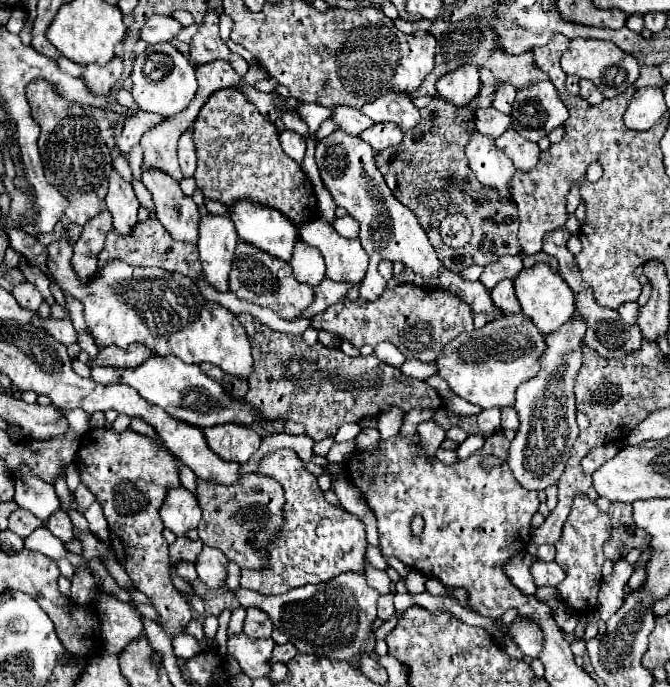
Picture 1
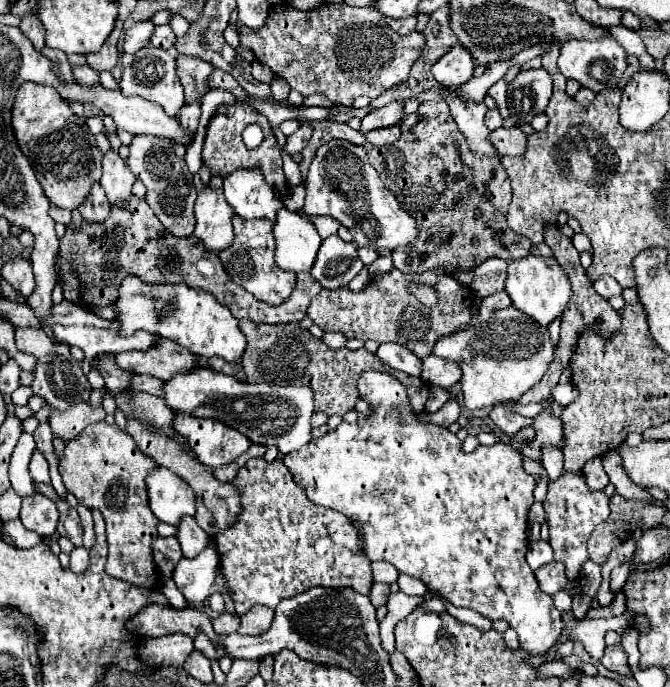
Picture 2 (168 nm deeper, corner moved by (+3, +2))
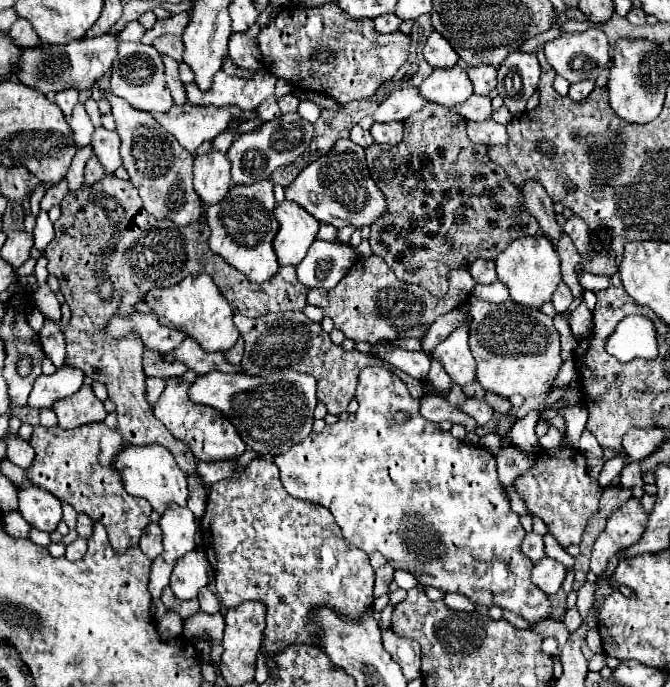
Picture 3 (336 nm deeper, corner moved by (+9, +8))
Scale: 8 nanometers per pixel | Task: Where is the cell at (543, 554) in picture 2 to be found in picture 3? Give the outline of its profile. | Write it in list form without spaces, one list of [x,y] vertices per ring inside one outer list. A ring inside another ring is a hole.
[[[526,533],[524,541],[522,541],[522,553],[532,561],[540,561],[544,557],[544,541],[540,535],[536,533]]]

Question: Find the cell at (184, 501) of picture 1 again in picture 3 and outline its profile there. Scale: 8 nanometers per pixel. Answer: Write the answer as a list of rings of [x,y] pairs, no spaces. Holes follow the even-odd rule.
[[[124,447],[124,451],[116,457],[116,469],[122,473],[124,487],[128,493],[146,499],[156,513],[164,513],[168,505],[186,505],[188,499],[188,485],[186,475],[180,471],[176,461],[172,459],[170,451],[164,447]]]

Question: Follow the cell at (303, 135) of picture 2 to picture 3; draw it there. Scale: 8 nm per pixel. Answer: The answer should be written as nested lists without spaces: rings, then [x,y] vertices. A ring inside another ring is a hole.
[[[282,201],[274,207],[278,233],[272,241],[280,265],[298,265],[318,233],[318,221],[312,219],[298,203]]]

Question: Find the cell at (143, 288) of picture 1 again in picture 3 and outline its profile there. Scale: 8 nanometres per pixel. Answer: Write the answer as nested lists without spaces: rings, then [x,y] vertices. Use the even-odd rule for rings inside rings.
[[[208,275],[186,277],[178,285],[166,289],[152,289],[144,295],[142,301],[152,309],[160,325],[174,327],[190,335],[204,351],[228,351],[240,337],[236,325],[232,323],[232,309],[228,301],[220,295],[220,291]]]

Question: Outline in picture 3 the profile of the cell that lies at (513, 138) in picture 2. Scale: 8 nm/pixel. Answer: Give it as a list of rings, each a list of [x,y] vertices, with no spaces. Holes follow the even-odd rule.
[[[492,119],[482,121],[482,123],[468,121],[468,137],[474,143],[482,143],[482,145],[506,145],[508,143],[506,125],[500,125]]]

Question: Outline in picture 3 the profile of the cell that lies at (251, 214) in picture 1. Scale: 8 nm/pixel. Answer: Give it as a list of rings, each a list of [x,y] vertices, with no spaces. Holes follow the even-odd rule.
[[[298,113],[282,115],[276,121],[268,121],[268,123],[260,125],[256,131],[242,133],[232,143],[232,147],[228,149],[228,159],[230,159],[230,165],[232,165],[232,169],[230,169],[232,183],[250,185],[250,183],[268,179],[274,169],[288,165],[290,161],[296,161],[306,151],[306,147],[310,145],[312,135],[314,135],[312,123],[302,119]]]

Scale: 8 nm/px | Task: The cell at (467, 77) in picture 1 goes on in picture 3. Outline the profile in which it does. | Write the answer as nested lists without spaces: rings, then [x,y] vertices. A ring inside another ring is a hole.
[[[432,31],[432,35],[428,37],[428,41],[424,45],[424,59],[434,69],[448,69],[448,67],[454,67],[460,57],[438,31]]]

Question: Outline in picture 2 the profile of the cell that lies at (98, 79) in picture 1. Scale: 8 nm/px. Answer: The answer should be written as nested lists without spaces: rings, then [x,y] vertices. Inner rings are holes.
[[[118,17],[116,19],[116,25],[114,25],[114,31],[110,33],[110,37],[102,43],[102,49],[98,53],[90,53],[86,55],[88,59],[88,65],[94,69],[94,71],[112,71],[112,67],[116,65],[118,61],[118,49],[116,49],[116,43],[120,39],[120,33],[122,33],[122,19]]]

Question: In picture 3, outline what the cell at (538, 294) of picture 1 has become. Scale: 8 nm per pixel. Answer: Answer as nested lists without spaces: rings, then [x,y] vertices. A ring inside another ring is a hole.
[[[544,235],[520,239],[520,241],[516,239],[506,247],[504,253],[498,255],[496,273],[498,279],[508,287],[512,301],[526,307],[540,309],[544,303],[552,301],[552,293],[560,283],[560,257],[554,245],[550,243],[550,239]]]

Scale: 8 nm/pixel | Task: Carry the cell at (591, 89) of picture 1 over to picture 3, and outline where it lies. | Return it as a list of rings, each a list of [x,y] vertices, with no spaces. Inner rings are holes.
[[[580,81],[580,83],[570,85],[568,97],[574,99],[574,101],[582,101],[582,99],[586,99],[590,95],[592,89],[594,89],[594,81]]]

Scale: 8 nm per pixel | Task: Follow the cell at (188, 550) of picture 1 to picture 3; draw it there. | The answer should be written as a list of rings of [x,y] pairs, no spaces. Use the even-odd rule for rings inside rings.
[[[150,523],[140,539],[140,549],[148,559],[156,559],[162,553],[162,531],[158,523]]]

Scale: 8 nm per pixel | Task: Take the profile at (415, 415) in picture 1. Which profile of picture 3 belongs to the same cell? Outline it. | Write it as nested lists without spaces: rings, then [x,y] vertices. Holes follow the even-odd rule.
[[[432,363],[432,369],[428,373],[428,383],[432,385],[432,389],[436,393],[446,393],[446,391],[450,391],[452,379],[448,379],[448,373],[440,367],[440,363]]]

